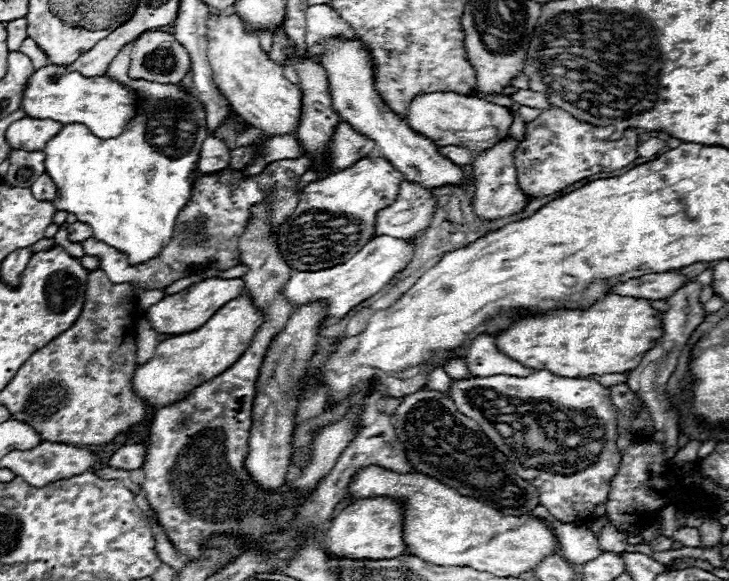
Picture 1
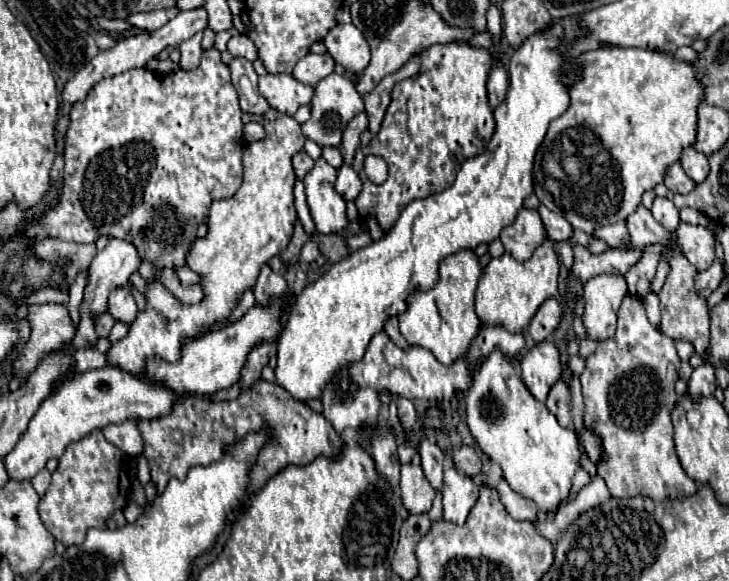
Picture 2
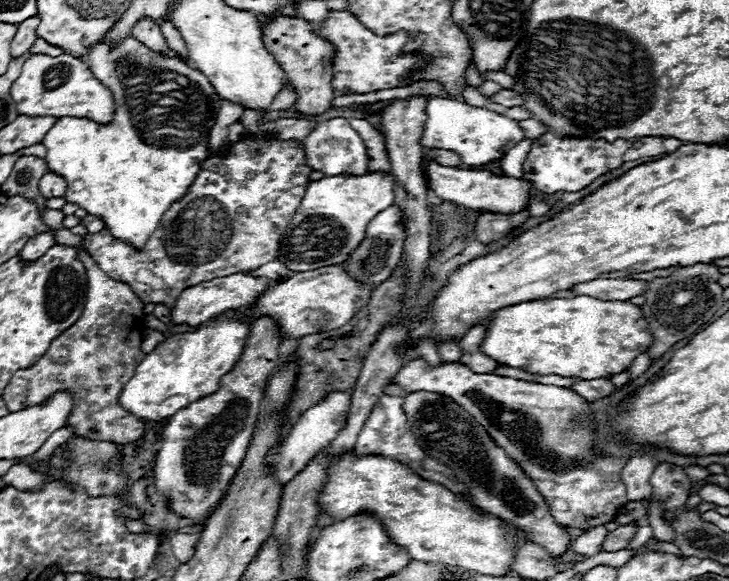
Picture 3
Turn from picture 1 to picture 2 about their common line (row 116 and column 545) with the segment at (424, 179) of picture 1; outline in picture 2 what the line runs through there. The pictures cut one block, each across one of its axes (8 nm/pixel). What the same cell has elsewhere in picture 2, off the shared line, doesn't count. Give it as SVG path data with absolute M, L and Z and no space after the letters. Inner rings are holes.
M546 340L532 346L520 360L520 372L530 394L544 402L550 388L560 380L562 374L562 362L556 344Z

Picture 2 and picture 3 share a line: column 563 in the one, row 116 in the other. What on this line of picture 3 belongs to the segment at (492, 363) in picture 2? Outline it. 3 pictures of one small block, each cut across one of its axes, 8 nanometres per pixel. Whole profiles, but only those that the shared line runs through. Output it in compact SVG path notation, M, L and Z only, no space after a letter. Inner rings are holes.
M432 98L426 104L426 122L420 144L424 148L452 148L460 152L460 158L468 166L484 166L502 158L516 142L524 140L524 132L516 120L510 120L502 114L496 114L488 108L470 106L460 100Z

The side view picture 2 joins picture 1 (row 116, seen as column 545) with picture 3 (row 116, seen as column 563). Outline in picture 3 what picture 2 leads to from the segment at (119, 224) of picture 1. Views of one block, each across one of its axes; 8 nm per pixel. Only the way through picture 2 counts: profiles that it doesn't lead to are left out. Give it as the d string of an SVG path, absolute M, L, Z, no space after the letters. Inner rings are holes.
M132 36L112 52L108 44L96 44L96 48L88 52L88 66L92 74L114 94L114 120L112 124L102 126L88 118L58 118L42 142L48 150L46 164L50 172L66 180L66 202L78 204L88 214L100 218L104 228L116 240L130 242L136 250L142 250L152 232L158 228L162 214L176 200L186 196L196 172L200 170L200 164L208 158L208 132L216 120L220 96L200 70L188 66L176 56L162 58L160 54L148 52L148 48L144 48L144 44ZM136 76L142 78L142 82L128 86L126 80ZM168 80L174 82L174 90L152 90L156 84Z

